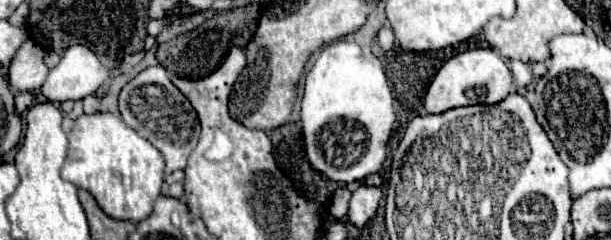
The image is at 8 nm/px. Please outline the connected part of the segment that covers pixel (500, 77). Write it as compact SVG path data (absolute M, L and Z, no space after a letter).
M493 49L463 51L441 65L425 95L425 109L429 113L443 113L465 105L495 105L501 103L513 89L513 75L503 59Z

